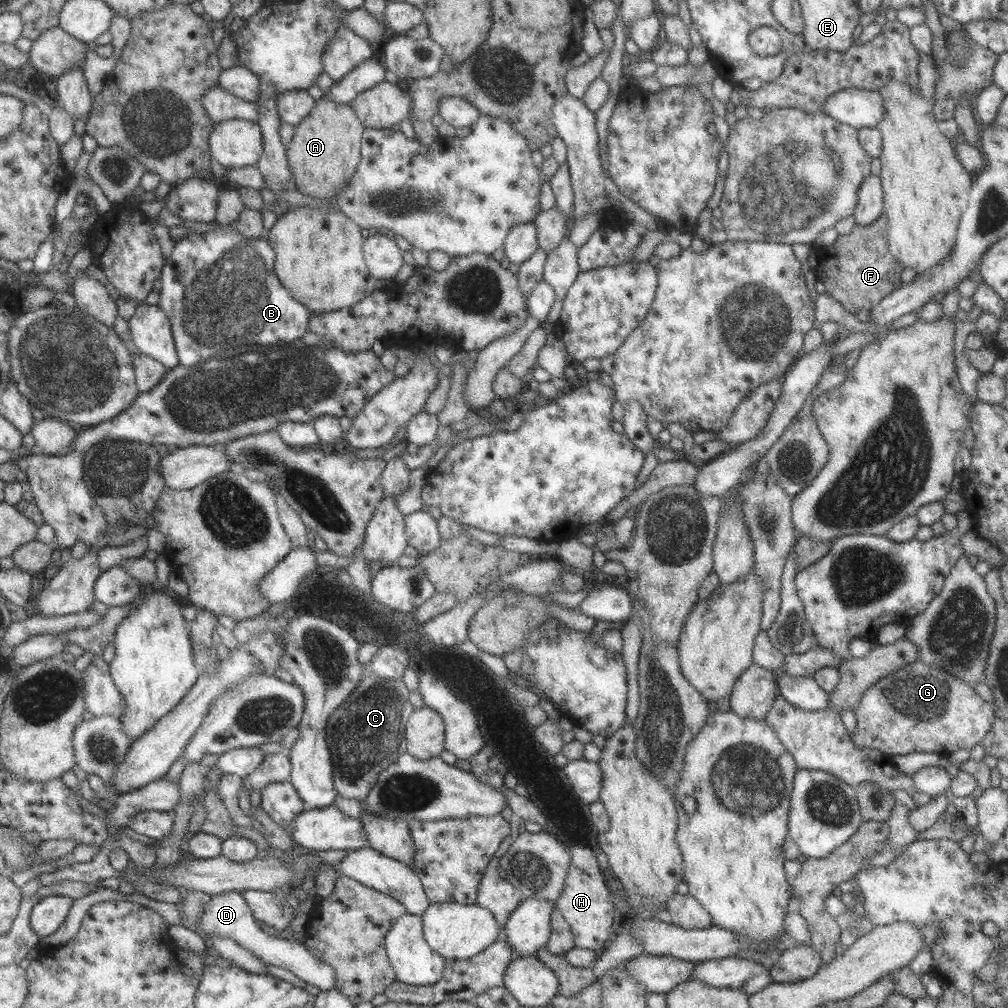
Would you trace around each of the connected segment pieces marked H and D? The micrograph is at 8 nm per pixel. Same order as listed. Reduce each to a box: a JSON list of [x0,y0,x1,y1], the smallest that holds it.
[[555,846,614,952],[199,891,335,991]]

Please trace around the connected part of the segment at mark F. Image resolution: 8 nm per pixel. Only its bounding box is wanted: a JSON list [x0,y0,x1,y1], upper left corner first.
[814,215,905,314]

